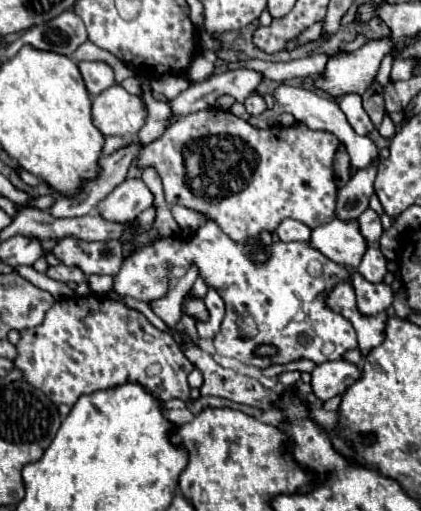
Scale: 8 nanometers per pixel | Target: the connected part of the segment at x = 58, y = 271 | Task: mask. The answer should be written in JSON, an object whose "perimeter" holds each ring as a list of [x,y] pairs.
{"perimeter":[[[63,265],[49,267],[49,269],[45,271],[45,275],[51,277],[51,279],[55,279],[55,281],[63,281],[63,283],[69,283],[69,281],[77,281],[77,283],[81,283],[81,281],[85,281],[85,277],[83,277],[81,271],[77,273],[75,267],[63,267]]]}

